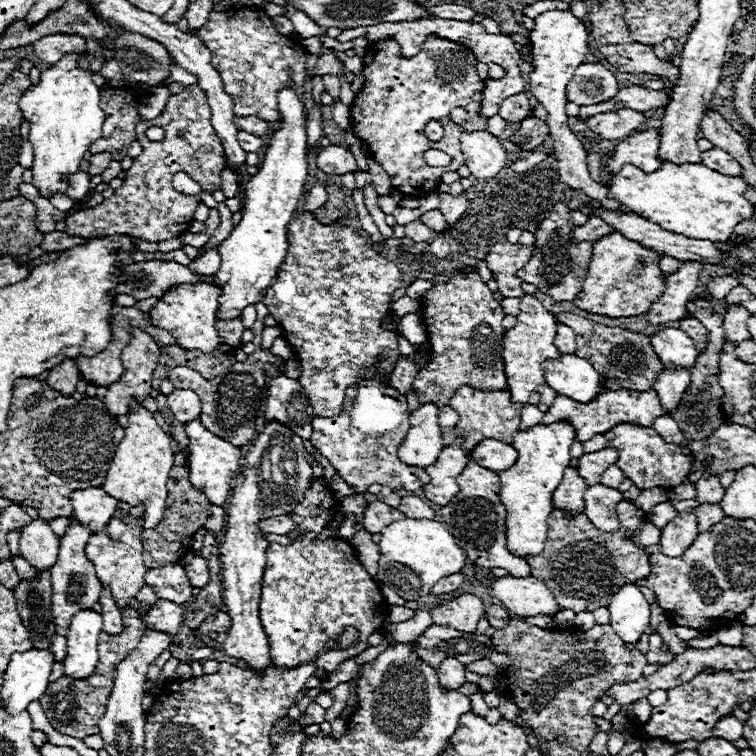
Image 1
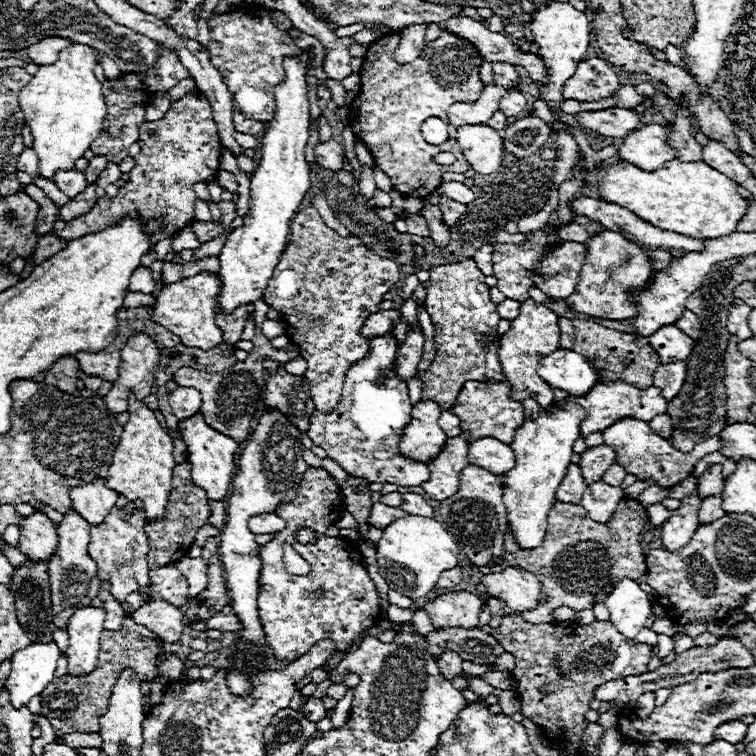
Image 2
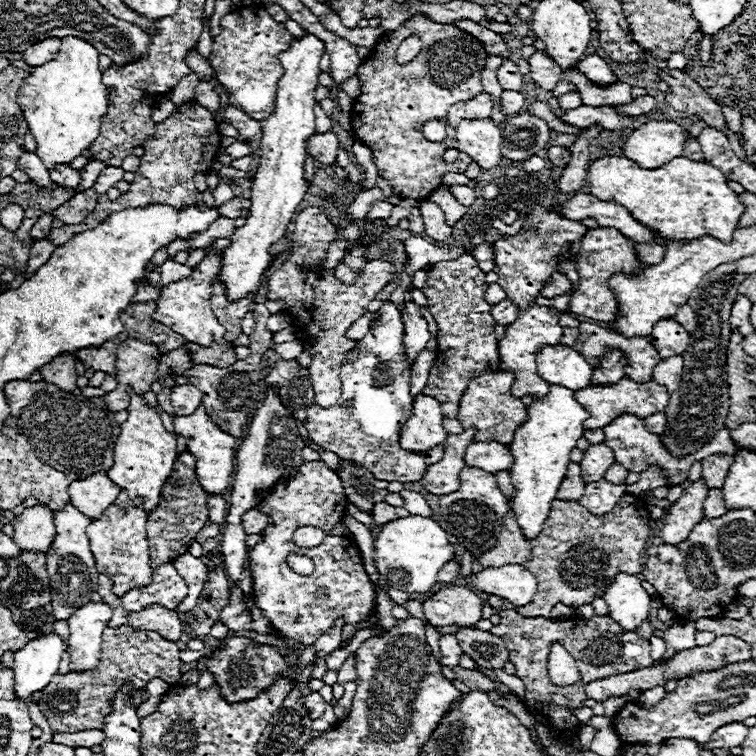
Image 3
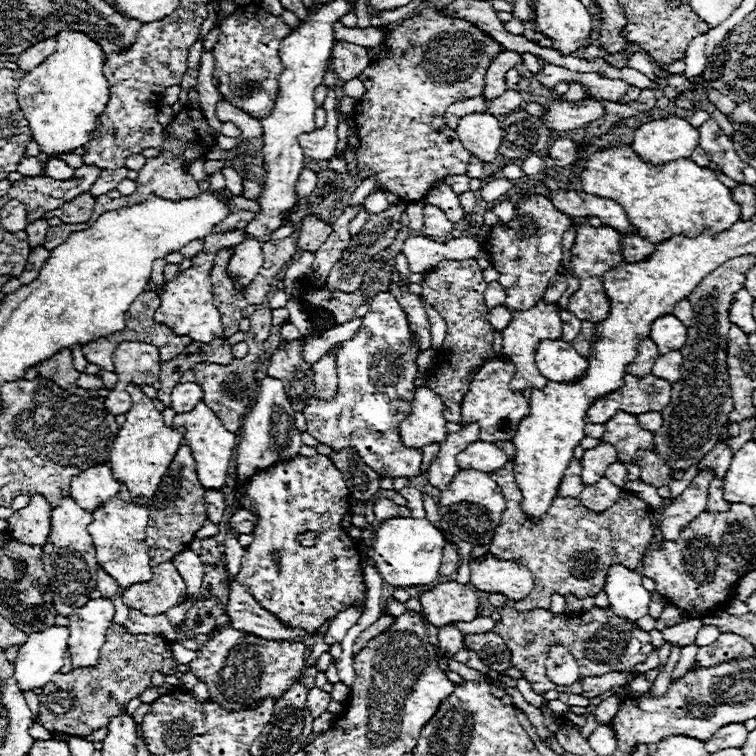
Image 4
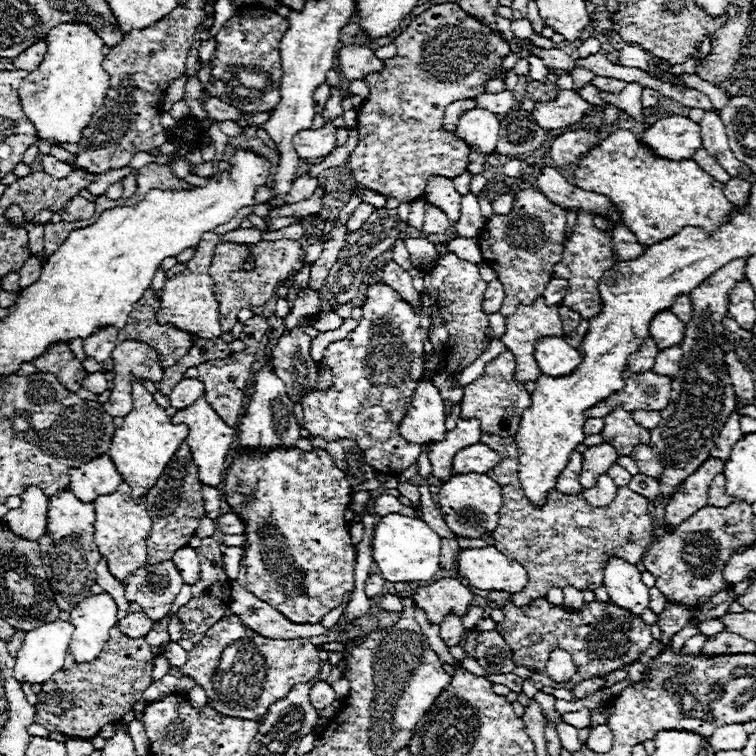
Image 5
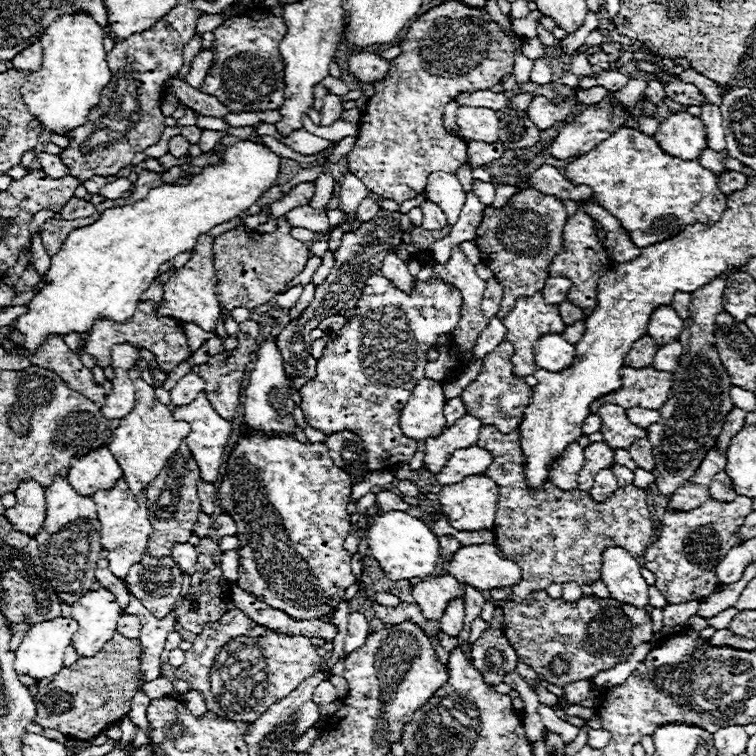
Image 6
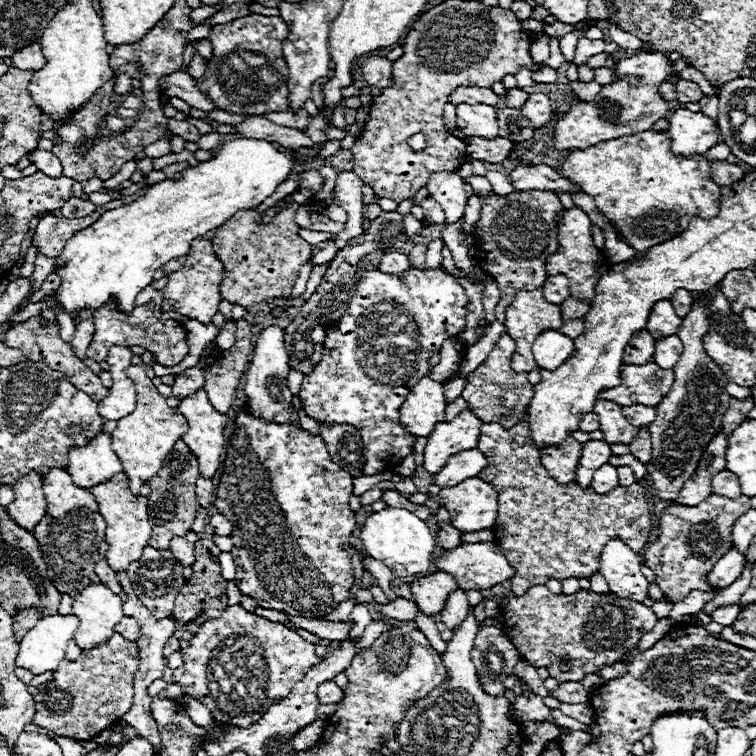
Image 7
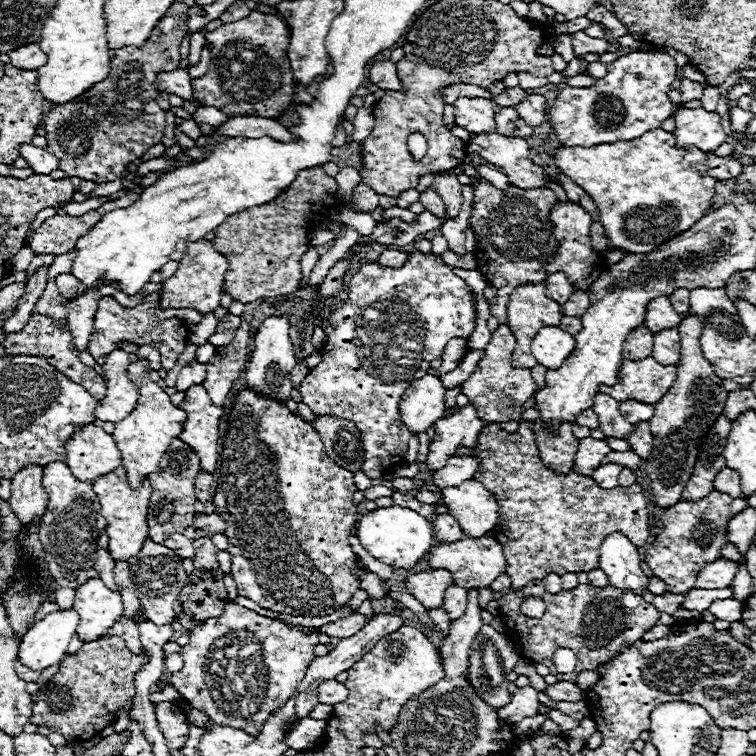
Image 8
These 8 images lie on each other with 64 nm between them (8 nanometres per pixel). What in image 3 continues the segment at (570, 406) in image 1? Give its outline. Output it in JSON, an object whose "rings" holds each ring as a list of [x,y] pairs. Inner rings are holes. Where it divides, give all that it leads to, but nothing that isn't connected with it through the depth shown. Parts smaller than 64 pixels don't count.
{"rings":[[[622,378],[618,384],[612,384],[612,386],[584,388],[582,392],[576,392],[574,398],[578,402],[582,402],[582,406],[590,412],[590,418],[584,420],[584,430],[596,430],[596,428],[608,426],[610,420],[618,418],[620,414],[634,414],[638,418],[646,418],[646,416],[652,416],[654,412],[664,412],[664,408],[668,406],[670,394],[666,392],[664,386],[660,386],[652,380],[646,384],[636,384],[630,378]]]}

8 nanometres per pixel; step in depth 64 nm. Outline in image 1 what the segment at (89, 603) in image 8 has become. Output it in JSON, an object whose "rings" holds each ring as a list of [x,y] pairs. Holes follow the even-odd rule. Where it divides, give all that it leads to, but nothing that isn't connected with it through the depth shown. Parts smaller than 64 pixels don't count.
{"rings":[[[82,610],[72,616],[68,628],[68,648],[64,658],[64,676],[84,680],[98,666],[98,636],[102,632],[102,616],[94,610]]]}

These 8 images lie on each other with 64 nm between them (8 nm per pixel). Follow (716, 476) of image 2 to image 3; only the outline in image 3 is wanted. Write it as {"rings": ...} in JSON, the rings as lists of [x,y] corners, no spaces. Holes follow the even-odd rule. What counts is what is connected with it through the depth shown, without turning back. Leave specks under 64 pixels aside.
{"rings":[[[712,454],[708,458],[702,460],[702,480],[706,482],[708,490],[710,488],[722,488],[724,484],[724,478],[726,478],[726,472],[730,468],[730,462],[732,462],[732,456],[730,454]]]}

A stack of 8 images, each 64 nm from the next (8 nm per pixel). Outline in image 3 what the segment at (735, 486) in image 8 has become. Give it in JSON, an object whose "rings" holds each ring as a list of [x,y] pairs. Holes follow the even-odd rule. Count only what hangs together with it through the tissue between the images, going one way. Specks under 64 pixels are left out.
{"rings":[[[710,490],[704,502],[704,518],[718,518],[724,516],[728,510],[724,508],[724,500],[722,500],[722,492],[720,490]]]}

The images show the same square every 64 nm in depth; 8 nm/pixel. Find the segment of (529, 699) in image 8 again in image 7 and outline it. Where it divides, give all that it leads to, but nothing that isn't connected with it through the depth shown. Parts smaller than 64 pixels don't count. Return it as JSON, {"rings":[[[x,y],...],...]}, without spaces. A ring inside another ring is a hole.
{"rings":[[[522,694],[516,696],[516,702],[510,706],[510,712],[512,712],[514,720],[518,720],[518,722],[540,720],[540,722],[550,722],[550,724],[554,724],[554,726],[560,728],[560,732],[564,732],[564,734],[570,734],[570,732],[572,732],[570,728],[564,728],[564,726],[560,726],[560,724],[554,722],[552,710],[550,710],[548,706],[544,706],[542,698],[536,696],[536,694],[532,694],[530,698],[524,698]]]}

